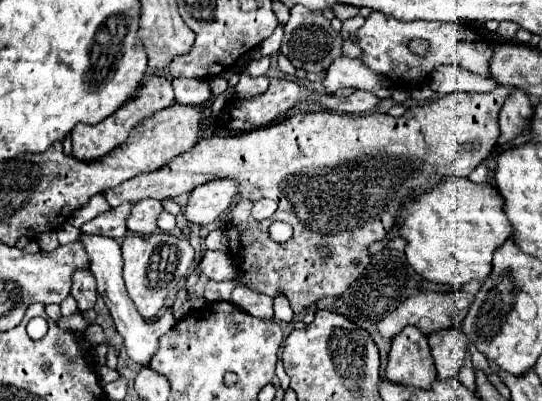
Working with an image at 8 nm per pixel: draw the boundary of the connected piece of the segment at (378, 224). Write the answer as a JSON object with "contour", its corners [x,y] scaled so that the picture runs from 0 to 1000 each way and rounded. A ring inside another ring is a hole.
{"contour":[[[917,214],[910,229],[899,229],[899,234],[839,229],[839,234],[825,234],[825,239],[810,244],[810,249],[803,249],[803,254],[795,254],[795,259],[755,269],[755,274],[751,274],[744,289],[736,289],[736,294],[725,294],[725,289],[718,289],[718,284],[699,284],[699,279],[688,279],[688,284],[677,284],[677,289],[614,284],[614,279],[570,279],[570,284],[548,284],[548,289],[541,289],[541,294],[530,294],[526,304],[496,309],[496,314],[489,314],[489,319],[474,319],[474,324],[463,324],[463,329],[434,334],[434,339],[408,339],[408,334],[397,334],[397,339],[389,339],[389,344],[367,344],[363,359],[360,359],[352,374],[330,384],[327,394],[319,394],[319,399],[315,399],[312,409],[304,409],[301,419],[282,424],[282,429],[256,434],[256,439],[242,444],[242,449],[234,449],[234,454],[227,454],[227,459],[220,459],[220,464],[197,474],[197,479],[194,479],[194,494],[197,494],[201,514],[220,514],[220,509],[238,504],[238,499],[256,504],[260,494],[290,494],[290,499],[304,499],[304,494],[323,494],[323,489],[334,489],[334,484],[349,484],[349,479],[356,479],[363,464],[371,464],[371,459],[378,459],[378,454],[386,454],[386,449],[397,449],[397,444],[430,444],[430,449],[437,449],[437,454],[445,459],[445,489],[456,494],[456,499],[441,499],[441,504],[434,509],[434,519],[423,529],[423,549],[467,549],[467,539],[463,539],[463,504],[467,504],[467,499],[478,499],[478,494],[500,494],[500,499],[507,499],[511,514],[515,514],[515,524],[511,524],[511,534],[507,534],[504,544],[485,549],[485,554],[452,554],[452,559],[441,559],[437,569],[430,569],[430,554],[419,554],[419,559],[411,559],[411,574],[419,579],[419,594],[423,594],[423,633],[426,633],[430,653],[434,653],[441,668],[448,668],[448,673],[456,678],[452,693],[448,693],[448,708],[452,708],[452,713],[463,713],[463,718],[470,718],[470,723],[478,723],[478,728],[485,728],[485,733],[496,733],[496,738],[507,738],[511,728],[522,728],[522,733],[533,743],[537,768],[552,783],[552,778],[559,778],[566,763],[574,763],[577,753],[585,753],[585,748],[592,748],[592,743],[600,743],[600,738],[625,738],[625,733],[633,733],[633,728],[644,718],[644,708],[655,703],[659,688],[666,688],[666,683],[673,678],[673,668],[677,668],[677,658],[681,658],[681,648],[685,648],[681,633],[677,633],[677,613],[681,613],[685,603],[707,599],[707,594],[718,584],[718,574],[729,564],[729,544],[732,544],[740,499],[744,499],[747,489],[755,489],[755,484],[762,484],[762,479],[780,479],[780,474],[795,469],[795,464],[806,459],[817,439],[854,439],[854,444],[862,444],[862,439],[876,424],[876,414],[880,414],[884,404],[891,404],[891,399],[906,384],[906,374],[913,369],[917,344],[921,344],[921,334],[924,334],[924,324],[921,324],[921,274],[924,274],[924,264],[928,264],[928,254],[932,254],[932,244],[935,244],[939,229],[943,229],[939,214]],[[533,499],[548,499],[548,529],[541,524],[544,514],[533,509]],[[504,549],[522,549],[522,554],[533,554],[533,559],[541,564],[541,589],[537,589],[530,603],[518,608],[518,603],[504,603],[504,599],[496,594],[496,559],[500,559]],[[592,618],[603,618],[607,628],[596,633]]]}

